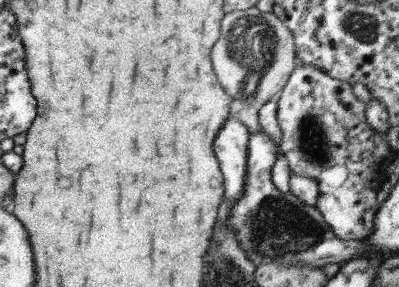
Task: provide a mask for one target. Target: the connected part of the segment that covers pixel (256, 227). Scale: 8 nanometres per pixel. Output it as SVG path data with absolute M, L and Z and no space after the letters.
M263 131L248 133L247 177L243 181L243 193L232 205L227 218L227 227L233 231L239 247L245 249L247 259L256 267L275 260L281 265L308 264L313 269L322 269L328 263L341 267L365 255L369 255L371 261L367 241L337 239L315 206L308 206L291 193L280 193L273 187L271 167L277 159L277 150L278 146Z

